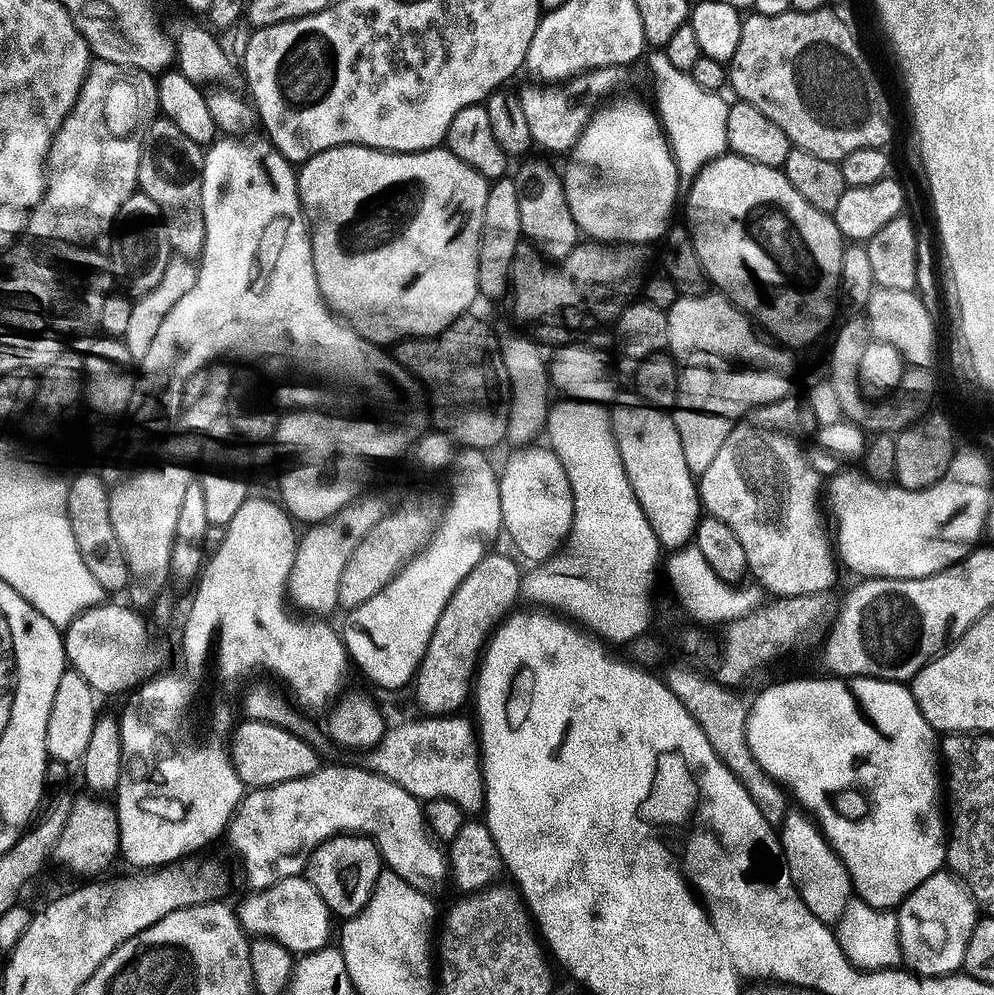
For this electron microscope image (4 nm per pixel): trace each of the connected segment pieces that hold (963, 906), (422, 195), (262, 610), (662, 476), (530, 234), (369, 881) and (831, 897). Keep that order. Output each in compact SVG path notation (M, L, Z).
M947 871L930 877L914 895L908 897L900 905L898 915L900 918L900 948L904 951L903 963L915 975L921 978L935 978L937 976L951 976L963 969L966 946L970 946L970 934L974 934L978 909L976 901L973 900L962 881Z
M331 148L329 152L323 152L308 161L299 169L298 179L300 181L300 204L304 207L304 215L308 221L308 226L312 234L312 253L314 254L314 266L318 274L318 286L322 290L322 298L328 303L329 308L344 321L348 327L354 329L363 340L369 340L371 344L377 346L395 346L402 340L431 340L434 336L441 336L443 332L450 326L454 326L454 322L458 322L458 318L469 315L473 311L472 308L476 304L476 299L481 299L482 293L480 283L478 282L478 262L480 261L480 239L482 238L482 226L486 218L486 198L490 181L482 174L478 174L478 170L474 170L470 166L466 166L466 162L462 162L453 152L447 150L433 150L430 152L410 152L401 154L399 152L379 152L377 148Z
M248 499L246 506L238 510L224 533L222 546L203 565L203 573L194 588L196 597L184 624L176 669L161 671L143 685L136 694L140 696L133 695L132 705L119 717L124 769L114 807L120 824L120 856L128 859L136 870L163 870L195 857L192 856L195 852L225 835L242 799L242 785L230 751L230 737L234 732L232 712L224 708L205 716L200 713L200 684L207 682L212 664L220 680L244 680L255 672L269 672L285 680L298 699L308 700L312 712L327 709L341 695L339 692L348 676L350 657L343 635L323 619L288 616L288 579L294 570L298 532L292 529L292 517L275 499L256 499Z
M643 403L613 407L612 429L622 454L622 466L630 478L630 486L660 540L661 549L679 550L695 541L702 519L700 489L682 451L682 437L678 435L675 415L663 408L645 406Z
M530 161L524 162L526 164L514 178L518 186L523 237L533 243L545 259L559 262L579 247L582 233L570 211L561 175L544 162Z
M336 836L317 848L308 859L306 879L322 894L322 902L341 921L352 920L372 901L380 878L386 871L384 857L380 855L374 840L359 836Z
M792 810L784 820L779 837L784 848L784 862L788 865L801 898L806 906L810 906L810 914L826 925L839 924L842 914L846 914L846 906L854 899L854 889L846 866L840 860L840 855L829 846L819 824L811 815Z

